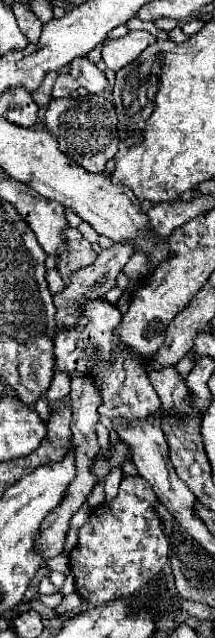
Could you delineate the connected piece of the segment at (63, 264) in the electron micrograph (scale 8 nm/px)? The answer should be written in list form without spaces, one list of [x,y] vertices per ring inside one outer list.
[[[86,239],[80,241],[66,241],[66,245],[62,245],[60,253],[58,253],[58,261],[56,261],[56,269],[60,273],[60,277],[64,281],[68,281],[68,277],[82,269],[92,265],[96,259],[96,253],[92,249],[92,245]]]

